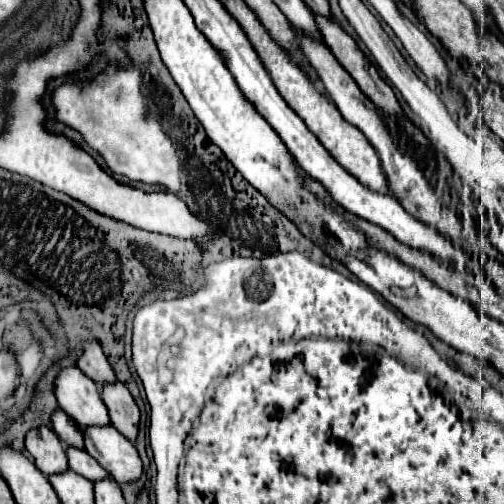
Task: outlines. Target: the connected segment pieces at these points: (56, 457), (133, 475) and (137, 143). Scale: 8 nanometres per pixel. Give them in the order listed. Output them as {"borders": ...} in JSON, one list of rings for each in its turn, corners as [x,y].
{"borders":[[[[49,427],[31,429],[27,433],[25,445],[27,445],[27,451],[35,457],[35,465],[45,475],[55,475],[69,469],[65,447]]],[[[111,425],[107,427],[85,427],[85,451],[97,459],[97,463],[119,483],[133,483],[141,477],[143,465],[135,445],[125,439]]],[[[133,67],[133,69],[119,69],[119,71],[109,69],[105,75],[101,75],[97,79],[97,83],[89,85],[87,89],[79,89],[77,85],[63,85],[53,95],[53,101],[57,107],[57,119],[67,123],[69,127],[81,131],[83,137],[87,139],[87,143],[105,157],[107,167],[111,169],[113,175],[125,175],[133,183],[137,183],[137,181],[151,183],[151,185],[159,185],[171,193],[179,193],[181,161],[179,161],[177,149],[173,147],[171,137],[161,129],[159,119],[145,113],[145,105],[143,105],[145,97],[139,91],[139,83],[141,83],[139,71],[137,71],[137,67]]]]}

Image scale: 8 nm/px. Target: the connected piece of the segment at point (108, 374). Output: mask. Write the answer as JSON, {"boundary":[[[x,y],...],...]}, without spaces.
{"boundary":[[[89,341],[85,343],[85,353],[81,355],[81,359],[77,361],[77,367],[87,375],[91,377],[99,389],[103,389],[107,383],[115,383],[117,377],[107,361],[107,357],[103,355],[101,347],[97,341]]]}

